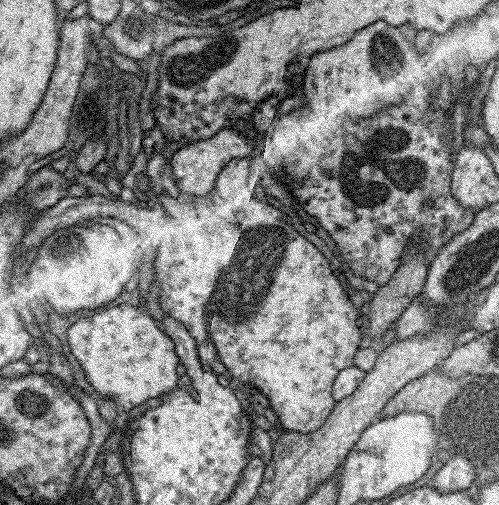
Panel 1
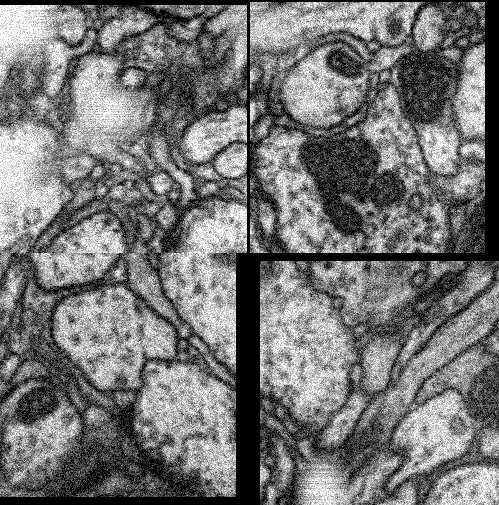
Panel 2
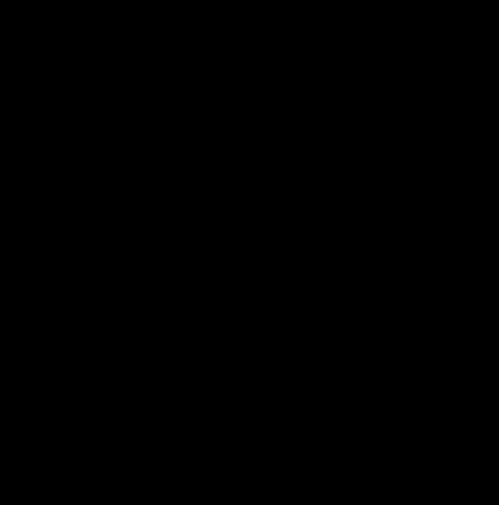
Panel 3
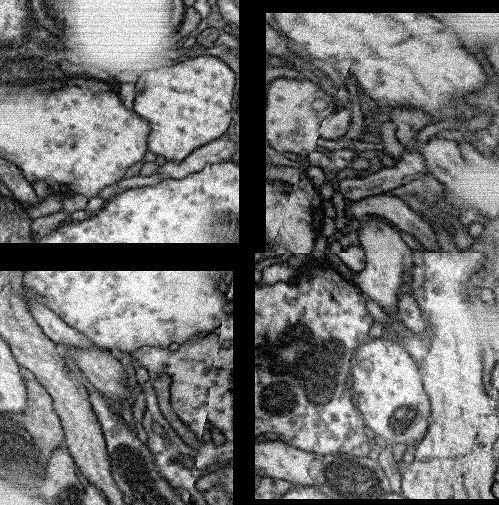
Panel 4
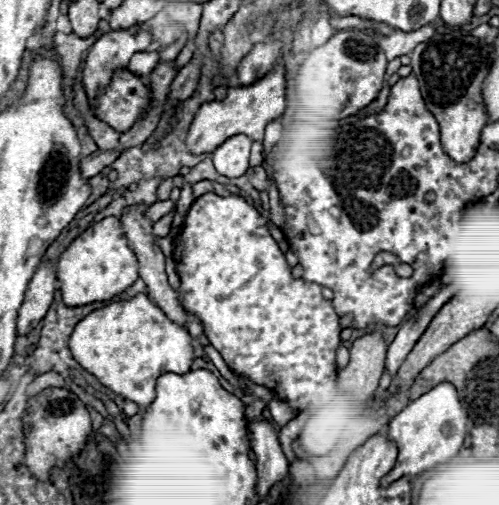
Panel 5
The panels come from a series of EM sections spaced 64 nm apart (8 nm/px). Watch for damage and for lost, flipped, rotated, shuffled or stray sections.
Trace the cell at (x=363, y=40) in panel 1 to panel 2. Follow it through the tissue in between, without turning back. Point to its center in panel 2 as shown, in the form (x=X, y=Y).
(x=328, y=86)

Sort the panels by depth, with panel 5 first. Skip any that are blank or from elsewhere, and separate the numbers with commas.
5, 2, 4, 1

